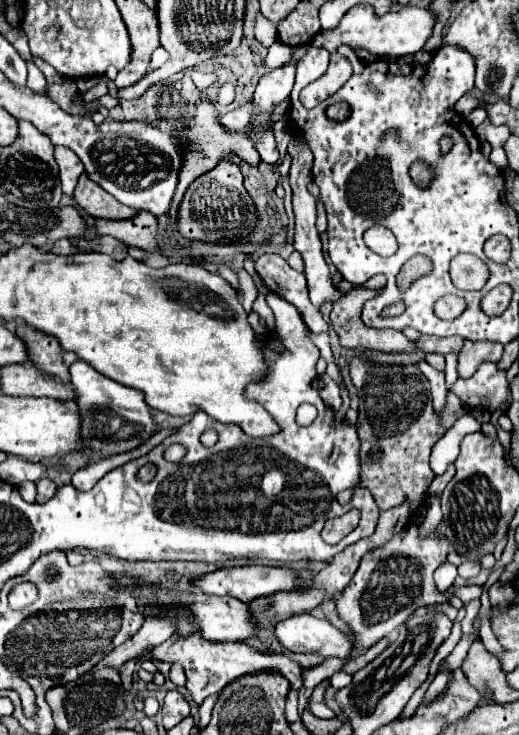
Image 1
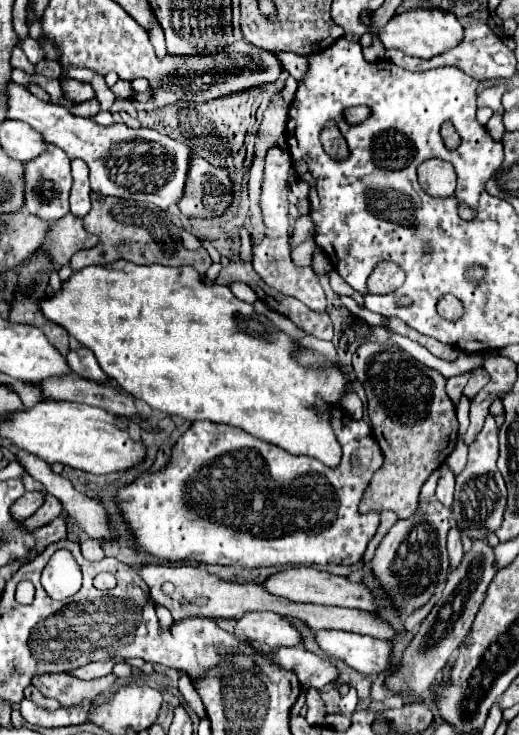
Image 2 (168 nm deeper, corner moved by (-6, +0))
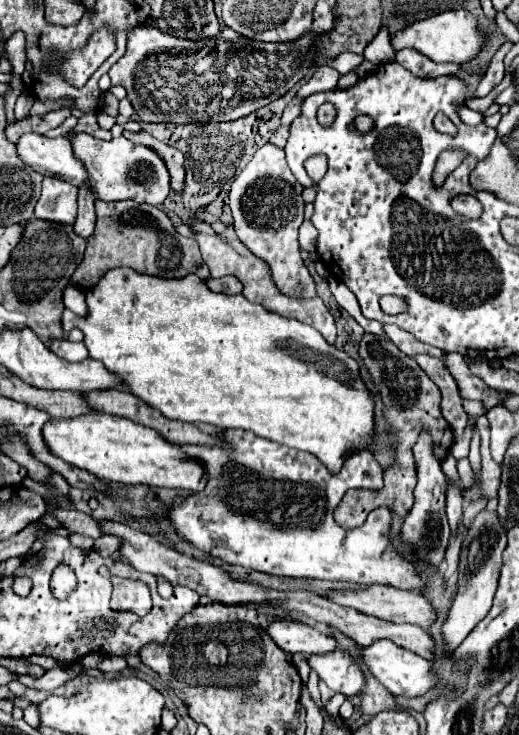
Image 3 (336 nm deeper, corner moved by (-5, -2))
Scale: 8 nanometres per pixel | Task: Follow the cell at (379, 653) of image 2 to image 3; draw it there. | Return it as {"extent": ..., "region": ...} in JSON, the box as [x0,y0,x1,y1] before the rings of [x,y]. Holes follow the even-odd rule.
{"extent":[359,640,435,696],"region":[[[375,640],[371,646],[359,648],[359,654],[363,662],[367,664],[369,672],[391,692],[391,694],[401,694],[401,696],[421,696],[425,694],[435,682],[433,682],[433,672],[431,672],[431,662],[417,656],[415,652],[409,652],[405,648],[399,648],[391,640]]]}

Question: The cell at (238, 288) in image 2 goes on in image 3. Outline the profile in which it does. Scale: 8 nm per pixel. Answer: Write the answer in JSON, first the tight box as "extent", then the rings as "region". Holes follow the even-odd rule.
{"extent":[207,276,243,294],"region":[[[225,276],[225,278],[219,278],[219,280],[215,280],[215,278],[209,278],[207,280],[207,286],[213,290],[213,292],[223,292],[223,294],[243,294],[243,290],[241,290],[241,282],[239,280],[235,280],[233,276]]]}

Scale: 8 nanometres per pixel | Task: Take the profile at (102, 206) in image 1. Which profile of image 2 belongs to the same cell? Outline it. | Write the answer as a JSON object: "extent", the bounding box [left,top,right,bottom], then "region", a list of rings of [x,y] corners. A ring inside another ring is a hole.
{"extent":[70,194,212,276],"region":[[[92,194],[92,210],[84,218],[84,228],[92,234],[96,234],[100,240],[94,248],[82,250],[70,260],[72,270],[82,270],[90,264],[112,264],[116,260],[128,260],[134,264],[162,264],[162,266],[194,266],[202,276],[212,264],[208,252],[204,248],[198,250],[186,250],[182,244],[180,228],[172,222],[170,214],[164,212],[162,222],[162,210],[152,204],[144,202],[128,202],[122,198]]]}

